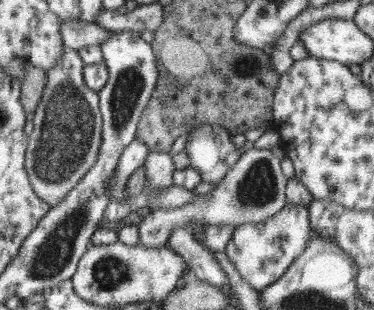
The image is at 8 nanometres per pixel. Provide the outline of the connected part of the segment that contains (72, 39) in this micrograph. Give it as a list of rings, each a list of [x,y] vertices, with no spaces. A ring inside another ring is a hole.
[[[75,21],[61,25],[61,33],[63,33],[64,45],[77,52],[91,45],[100,46],[103,41],[111,37],[111,32],[105,26]]]

